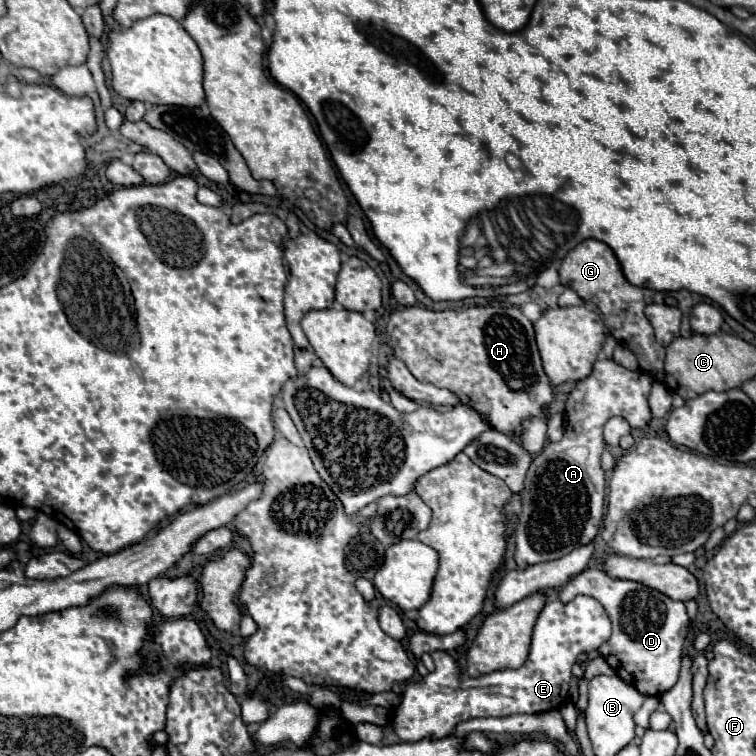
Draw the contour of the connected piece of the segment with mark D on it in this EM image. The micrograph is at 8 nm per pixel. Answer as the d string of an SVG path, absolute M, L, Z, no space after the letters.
M587 568L569 580L559 592L561 602L573 600L577 594L593 596L603 604L611 622L613 634L599 648L603 658L607 658L617 674L641 694L657 696L667 692L679 680L683 644L689 632L689 616L683 602L675 602L669 596L643 586L639 582L611 578L603 570Z

